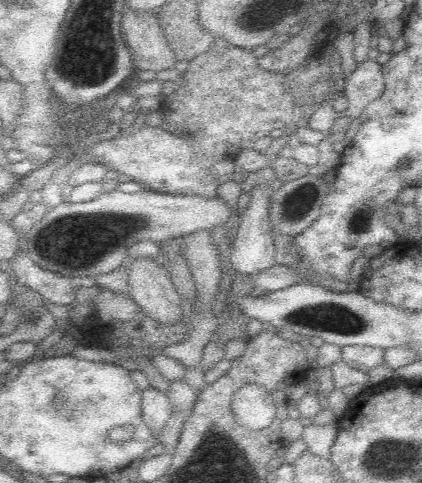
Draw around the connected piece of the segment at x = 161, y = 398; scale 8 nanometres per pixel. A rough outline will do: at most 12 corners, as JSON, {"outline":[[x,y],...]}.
{"outline":[[157,387],[142,392],[142,421],[158,437],[174,413]]}

